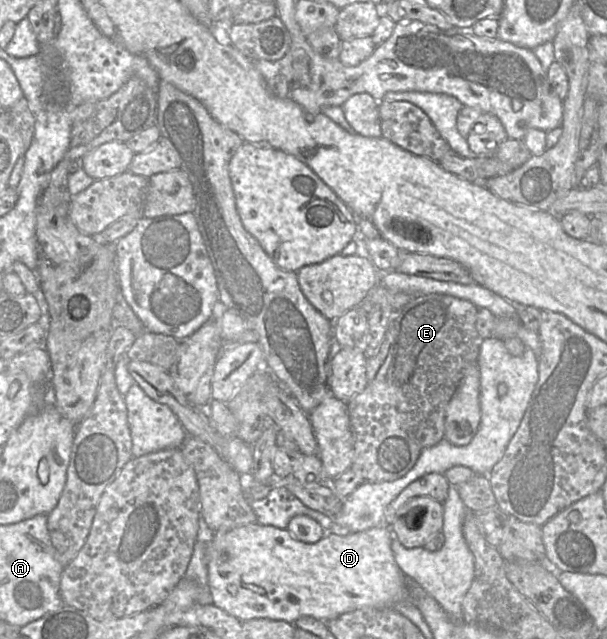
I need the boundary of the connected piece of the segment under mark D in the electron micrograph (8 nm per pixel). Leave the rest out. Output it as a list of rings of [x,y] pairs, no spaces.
[[[253,523],[237,527],[224,533],[214,533],[213,539],[206,546],[206,565],[208,571],[208,588],[212,595],[213,604],[226,613],[245,622],[252,619],[271,619],[294,623],[301,617],[312,617],[323,622],[328,622],[338,616],[361,608],[394,608],[403,601],[411,601],[409,581],[395,561],[391,542],[394,535],[387,526],[380,525],[365,531],[338,535],[330,533],[316,543],[308,544],[296,540],[287,529],[279,529],[271,525]]]

